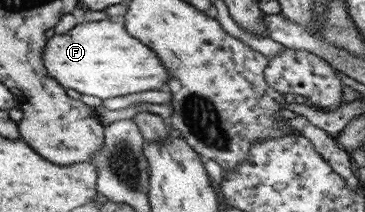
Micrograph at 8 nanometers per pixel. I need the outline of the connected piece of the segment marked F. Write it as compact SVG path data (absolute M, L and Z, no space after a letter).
M99 20L84 22L60 35L52 35L43 46L42 66L44 70L65 90L71 88L78 94L96 96L102 100L122 96L124 94L136 94L144 90L165 89L168 70L162 66L158 55L142 44L138 39L132 38L118 20Z

